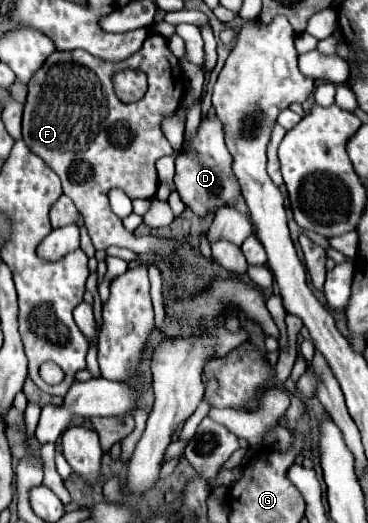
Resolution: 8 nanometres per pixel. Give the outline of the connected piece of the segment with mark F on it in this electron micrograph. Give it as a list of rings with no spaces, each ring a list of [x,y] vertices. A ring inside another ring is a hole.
[[[150,33],[144,41],[142,49],[132,55],[130,59],[122,63],[106,63],[98,57],[92,57],[88,51],[76,49],[76,51],[54,51],[44,65],[34,73],[34,77],[28,81],[28,101],[24,103],[24,119],[22,119],[22,135],[24,143],[32,153],[42,157],[50,169],[60,177],[64,195],[68,195],[76,209],[84,217],[84,225],[88,229],[88,235],[92,239],[92,245],[96,251],[106,251],[110,245],[132,249],[138,255],[154,255],[162,261],[168,261],[172,269],[182,271],[182,257],[180,257],[180,243],[174,239],[158,239],[158,237],[136,237],[134,233],[126,231],[122,221],[112,213],[108,205],[108,191],[112,187],[122,189],[130,197],[140,199],[152,199],[158,191],[158,175],[156,175],[156,161],[164,155],[174,155],[174,149],[170,147],[168,139],[160,131],[160,121],[166,115],[172,115],[184,99],[186,91],[186,75],[180,67],[180,61],[172,55],[168,41],[158,35]],[[134,69],[146,73],[148,79],[148,91],[146,95],[136,103],[122,103],[114,95],[114,85],[108,83],[116,71]]]

